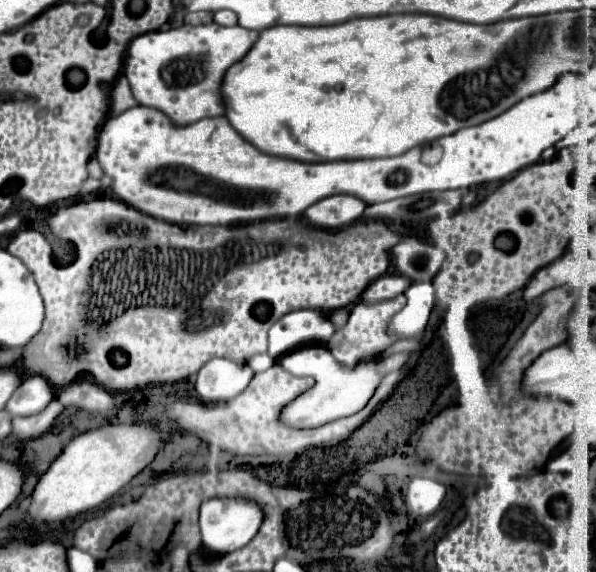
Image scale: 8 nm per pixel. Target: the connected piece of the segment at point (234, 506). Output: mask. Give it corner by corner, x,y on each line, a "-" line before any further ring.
212,498
200,506
200,530
202,546
210,554
222,556
246,546
258,532
262,522
262,510
252,500
244,498

